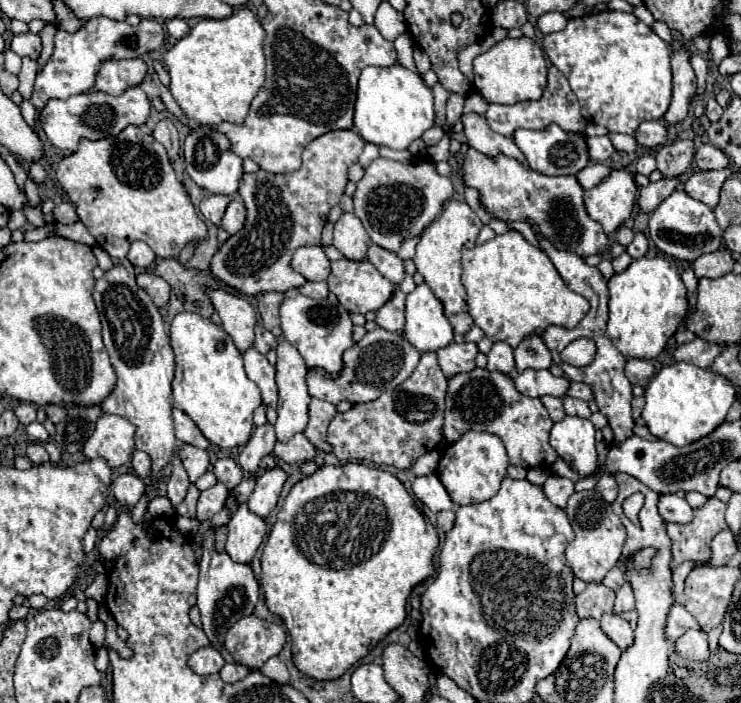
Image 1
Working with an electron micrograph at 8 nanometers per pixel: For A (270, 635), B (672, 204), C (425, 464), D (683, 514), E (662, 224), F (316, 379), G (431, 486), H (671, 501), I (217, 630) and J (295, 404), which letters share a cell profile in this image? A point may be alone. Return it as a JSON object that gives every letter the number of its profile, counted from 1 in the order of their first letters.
{"A":1,"B":2,"C":3,"D":4,"E":2,"F":5,"G":6,"H":4,"I":7,"J":8}

